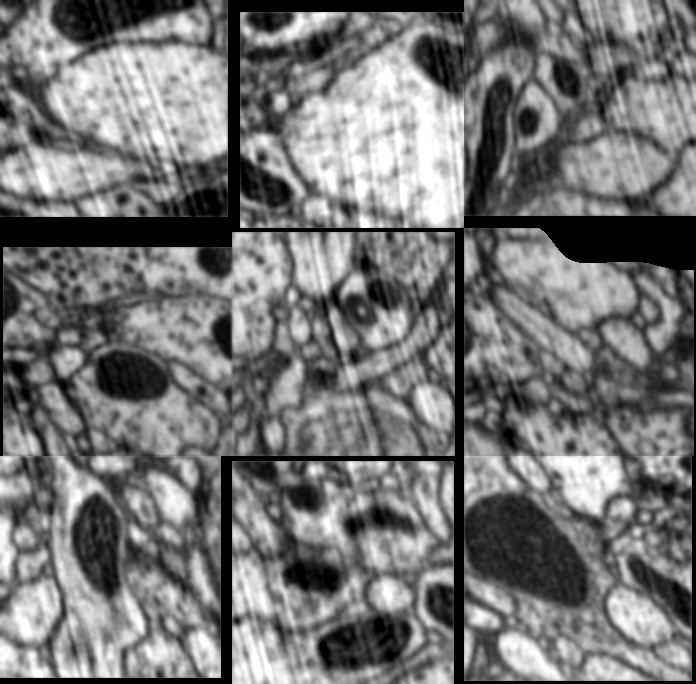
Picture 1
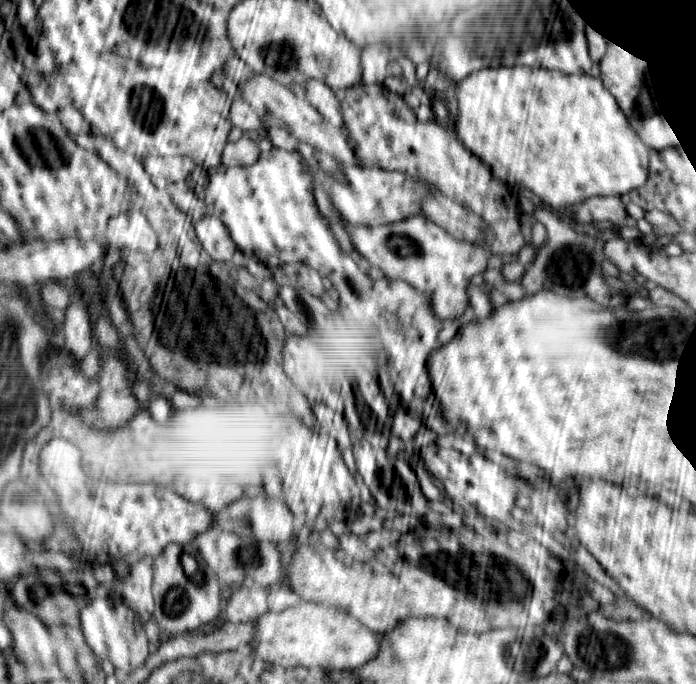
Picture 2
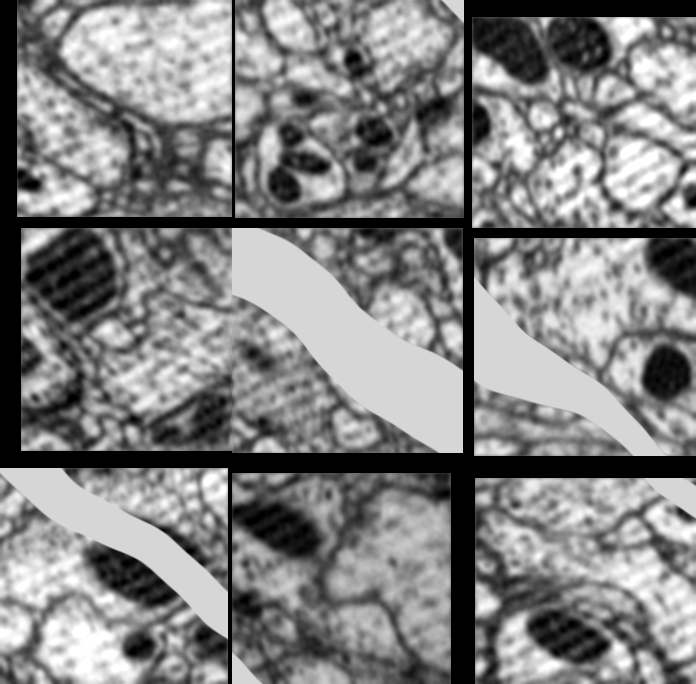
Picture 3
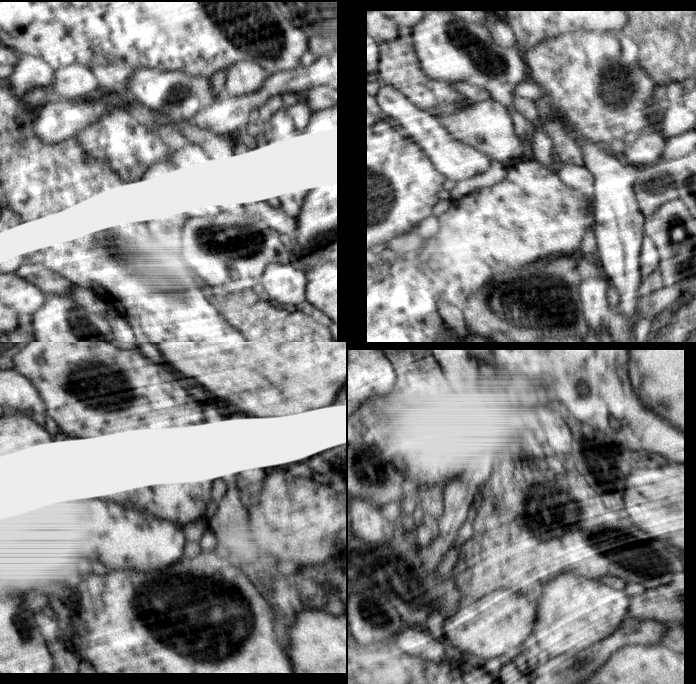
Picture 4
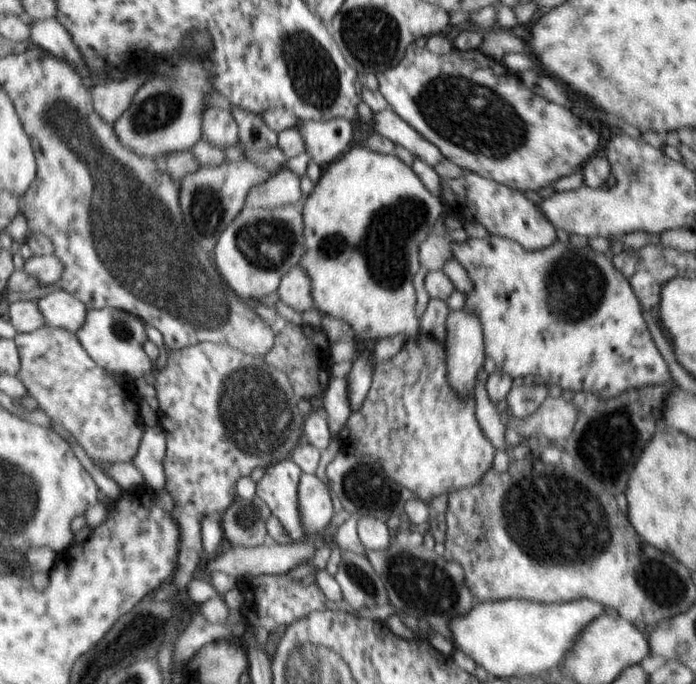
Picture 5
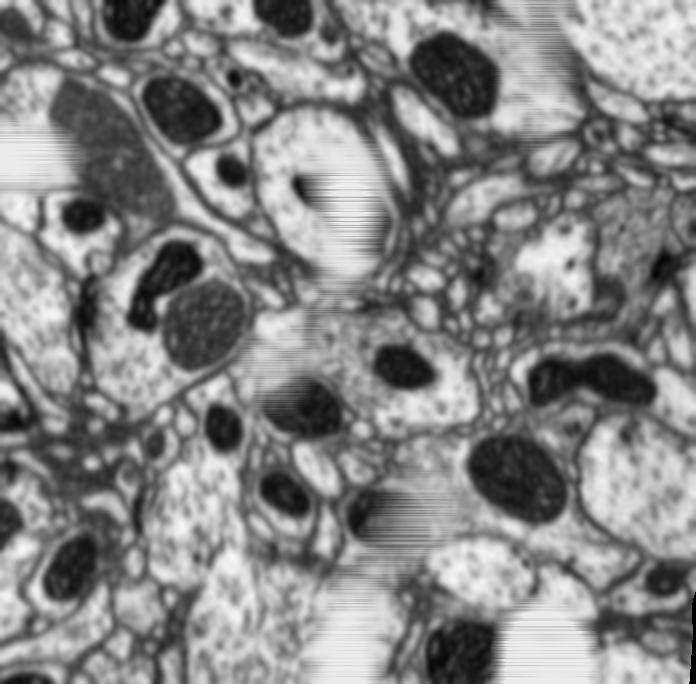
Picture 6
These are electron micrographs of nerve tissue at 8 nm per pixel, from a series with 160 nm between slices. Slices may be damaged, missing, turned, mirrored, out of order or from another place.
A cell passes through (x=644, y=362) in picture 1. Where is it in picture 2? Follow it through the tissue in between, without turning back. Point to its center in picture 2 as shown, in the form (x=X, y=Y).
(x=324, y=98)

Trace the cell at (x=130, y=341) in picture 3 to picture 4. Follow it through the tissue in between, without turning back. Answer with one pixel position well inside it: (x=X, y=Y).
(x=461, y=162)

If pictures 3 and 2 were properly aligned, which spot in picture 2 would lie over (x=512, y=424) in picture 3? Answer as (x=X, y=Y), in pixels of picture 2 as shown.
(x=31, y=106)

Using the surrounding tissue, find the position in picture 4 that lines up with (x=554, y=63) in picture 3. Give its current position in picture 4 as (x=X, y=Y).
(x=266, y=19)

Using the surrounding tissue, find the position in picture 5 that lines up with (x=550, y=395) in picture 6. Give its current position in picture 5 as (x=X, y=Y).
(x=588, y=422)

